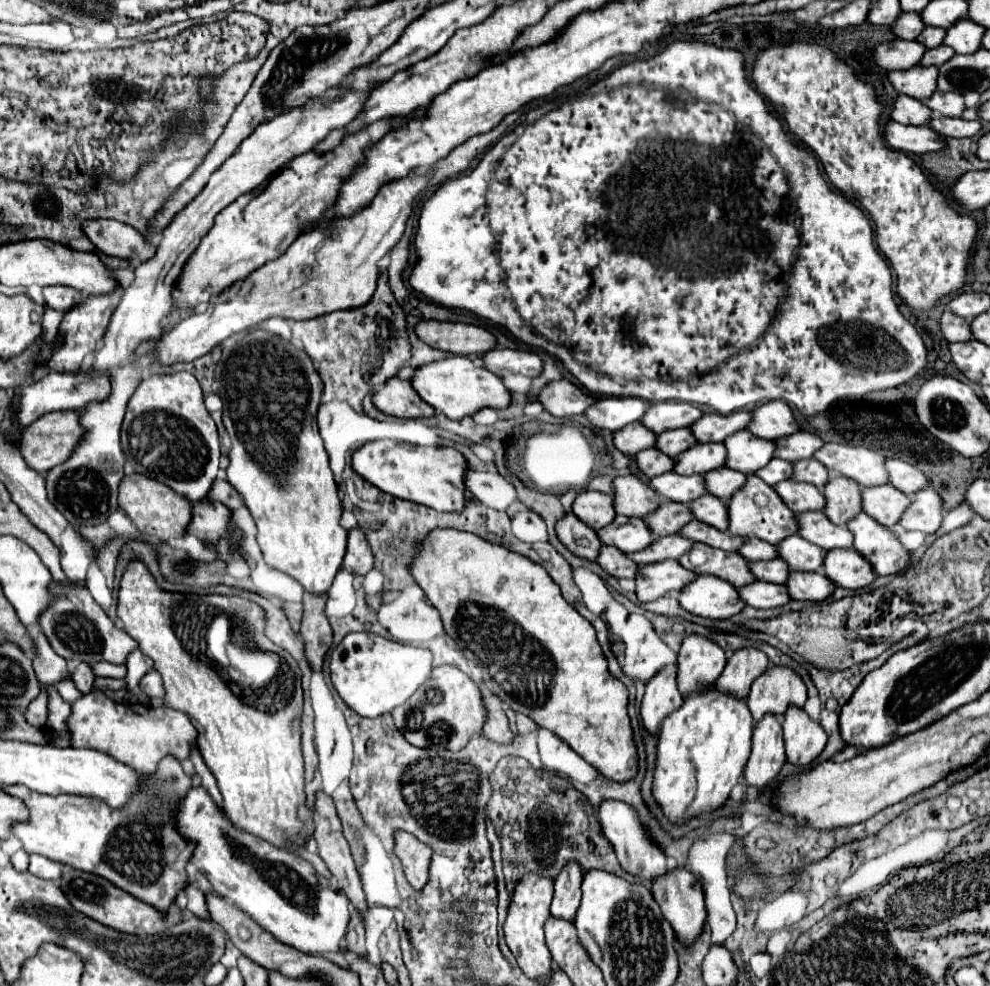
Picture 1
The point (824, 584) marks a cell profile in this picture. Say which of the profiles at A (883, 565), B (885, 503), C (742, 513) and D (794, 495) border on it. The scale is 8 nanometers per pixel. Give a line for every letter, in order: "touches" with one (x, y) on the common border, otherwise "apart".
A: apart
B: apart
C: apart
D: apart

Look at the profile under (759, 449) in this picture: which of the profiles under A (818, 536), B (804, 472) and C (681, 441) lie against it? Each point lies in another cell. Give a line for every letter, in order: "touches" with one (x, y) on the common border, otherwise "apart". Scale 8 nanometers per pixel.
A: apart
B: apart
C: apart

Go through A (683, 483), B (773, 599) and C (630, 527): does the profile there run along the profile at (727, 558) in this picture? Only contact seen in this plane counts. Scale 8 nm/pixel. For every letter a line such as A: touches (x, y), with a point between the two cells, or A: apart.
A: apart
B: touches (746, 584)
C: apart

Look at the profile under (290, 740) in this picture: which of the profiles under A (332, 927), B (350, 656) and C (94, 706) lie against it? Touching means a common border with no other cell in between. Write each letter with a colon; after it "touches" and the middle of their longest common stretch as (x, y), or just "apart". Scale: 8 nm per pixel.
A: touches (252, 836)
B: apart
C: touches (187, 716)

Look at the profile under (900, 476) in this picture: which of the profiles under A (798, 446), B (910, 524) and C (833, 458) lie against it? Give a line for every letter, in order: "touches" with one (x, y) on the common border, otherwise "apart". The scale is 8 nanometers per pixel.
A: apart
B: touches (919, 489)
C: touches (885, 470)

